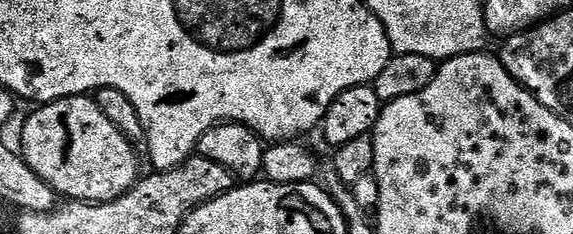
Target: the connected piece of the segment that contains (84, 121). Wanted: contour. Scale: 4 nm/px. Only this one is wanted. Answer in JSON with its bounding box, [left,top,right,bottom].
[20,95,140,203]

